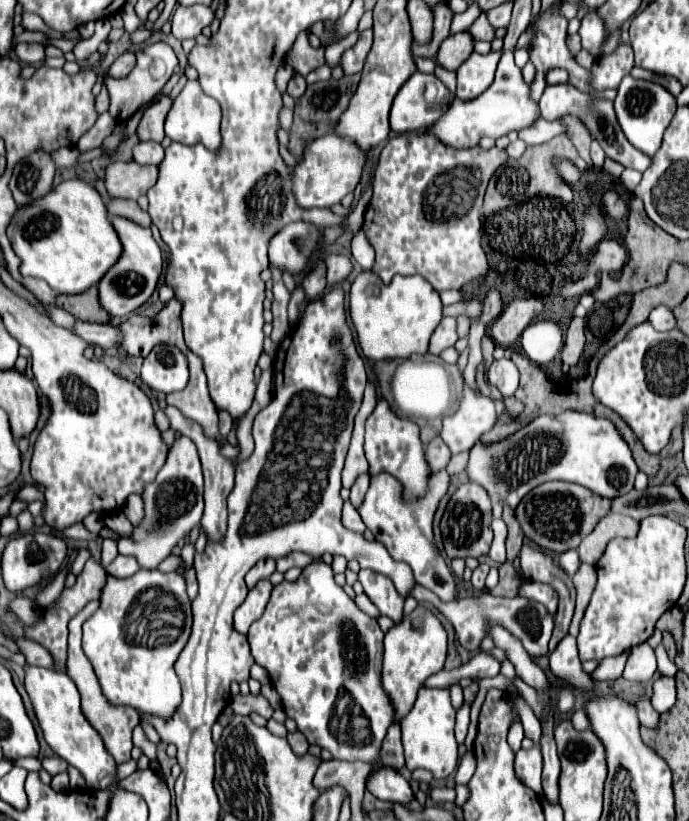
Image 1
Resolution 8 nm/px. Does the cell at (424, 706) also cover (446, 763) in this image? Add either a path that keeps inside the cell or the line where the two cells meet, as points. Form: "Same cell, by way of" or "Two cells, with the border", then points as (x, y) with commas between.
Same cell, by way of (432, 733)

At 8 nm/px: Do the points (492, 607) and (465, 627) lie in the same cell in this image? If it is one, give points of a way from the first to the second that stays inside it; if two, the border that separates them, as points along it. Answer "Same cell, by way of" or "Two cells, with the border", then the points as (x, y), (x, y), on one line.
Same cell, by way of (476, 615)

